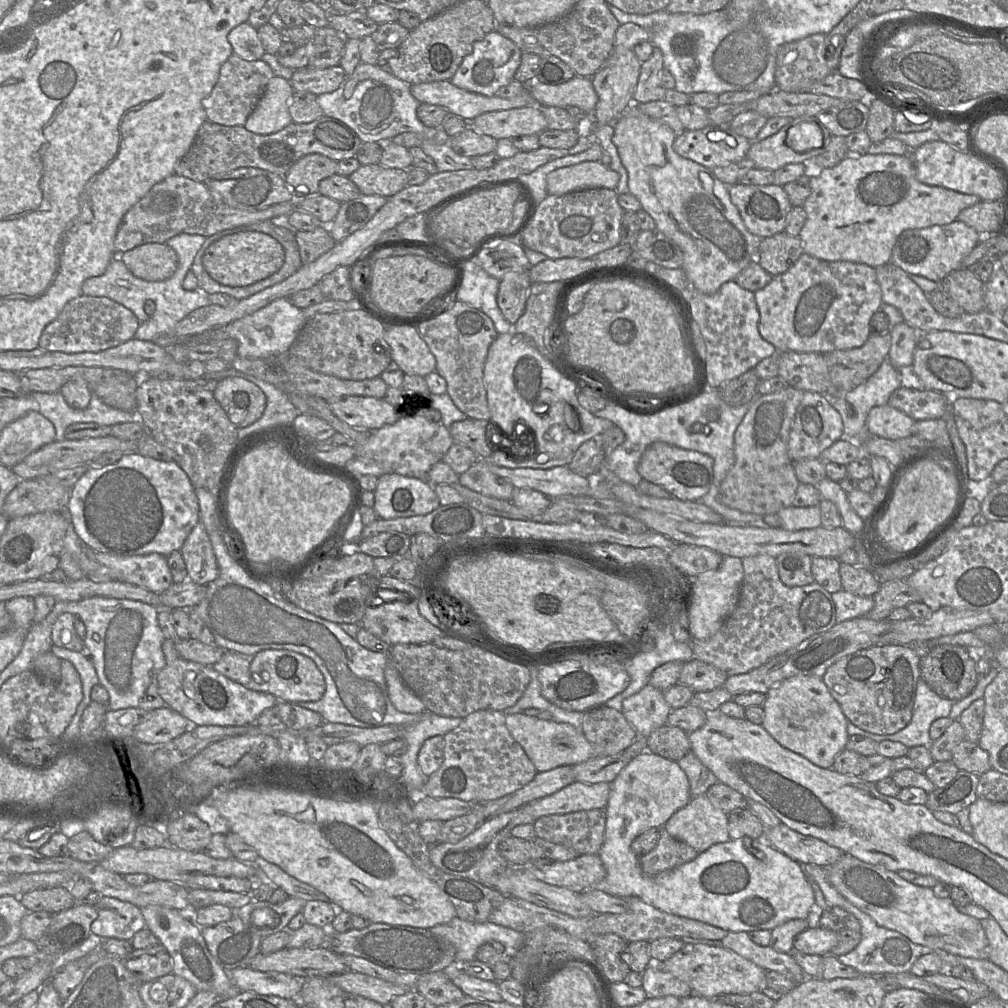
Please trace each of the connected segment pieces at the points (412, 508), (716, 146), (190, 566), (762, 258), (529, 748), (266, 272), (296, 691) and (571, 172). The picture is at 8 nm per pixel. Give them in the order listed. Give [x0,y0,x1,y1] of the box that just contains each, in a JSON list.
[[373,473,439,519],[674,126,751,169],[179,521,219,586],[756,231,803,277],[505,713,600,772],[202,231,285,287],[249,649,326,703],[546,161,619,196]]

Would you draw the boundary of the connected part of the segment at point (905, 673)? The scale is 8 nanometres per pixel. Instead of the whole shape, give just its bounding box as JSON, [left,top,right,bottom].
[822,645,919,734]

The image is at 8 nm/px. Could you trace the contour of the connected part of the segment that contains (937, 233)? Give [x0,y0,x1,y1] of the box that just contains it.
[891,220,981,283]

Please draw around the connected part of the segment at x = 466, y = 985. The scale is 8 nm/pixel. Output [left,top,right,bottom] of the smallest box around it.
[443,963,503,1002]

